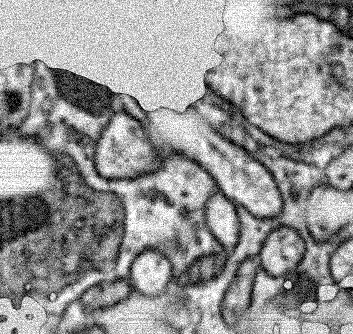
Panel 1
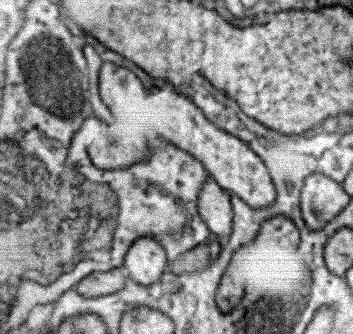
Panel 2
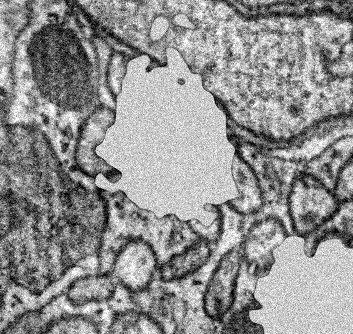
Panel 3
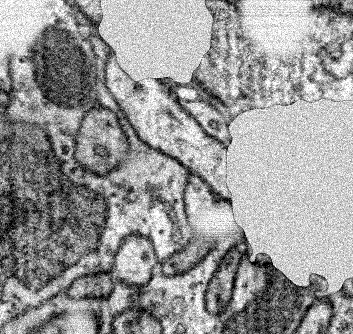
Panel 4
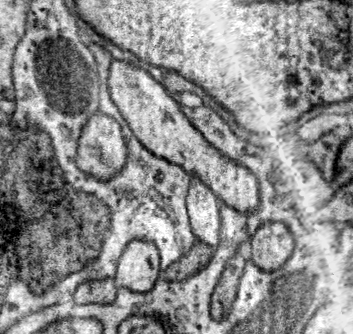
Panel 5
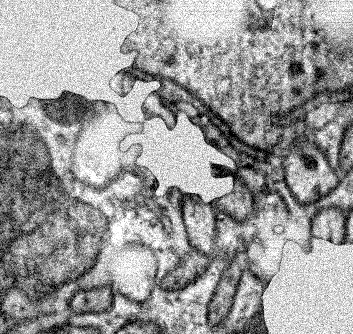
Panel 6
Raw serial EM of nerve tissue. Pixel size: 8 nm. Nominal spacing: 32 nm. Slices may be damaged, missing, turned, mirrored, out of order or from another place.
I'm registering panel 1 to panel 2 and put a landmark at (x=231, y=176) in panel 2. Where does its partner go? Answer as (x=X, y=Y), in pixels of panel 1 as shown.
(x=237, y=185)

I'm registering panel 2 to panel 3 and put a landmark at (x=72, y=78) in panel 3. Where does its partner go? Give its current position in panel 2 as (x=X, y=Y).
(x=61, y=86)

